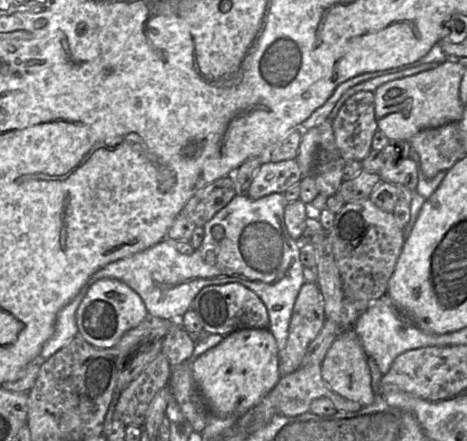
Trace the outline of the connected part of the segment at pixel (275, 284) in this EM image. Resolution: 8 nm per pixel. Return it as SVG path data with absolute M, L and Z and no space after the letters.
M272 193L257 200L238 194L203 225L202 244L192 254L178 252L172 240L163 239L144 251L106 265L94 273L86 285L91 286L102 278L118 279L142 298L149 315L179 321L204 287L241 283L265 304L269 330L282 351L295 301L305 283L300 242L291 238L285 224L287 204L283 193Z

